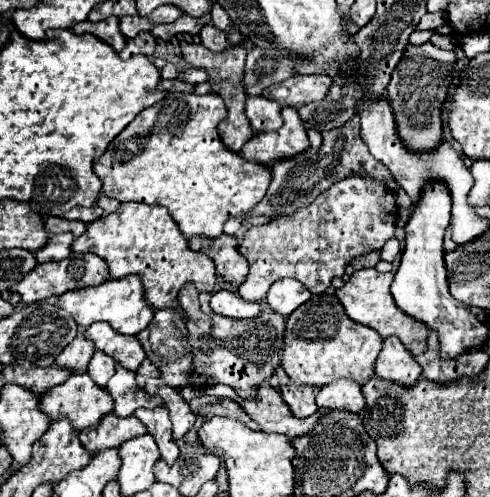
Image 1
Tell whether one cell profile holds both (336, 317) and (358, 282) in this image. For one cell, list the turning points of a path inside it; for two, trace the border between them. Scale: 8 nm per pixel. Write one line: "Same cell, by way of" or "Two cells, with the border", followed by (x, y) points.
Two cells, with the border (335, 294), (352, 320), (360, 322), (364, 326), (374, 328), (383, 339)

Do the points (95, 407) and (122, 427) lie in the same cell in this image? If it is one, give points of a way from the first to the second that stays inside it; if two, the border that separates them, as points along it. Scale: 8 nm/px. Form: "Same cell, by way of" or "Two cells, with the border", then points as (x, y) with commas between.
Two cells, with the border (79, 431), (96, 426), (96, 424), (98, 424), (98, 422), (102, 419), (102, 416), (108, 415), (110, 412), (113, 411)

